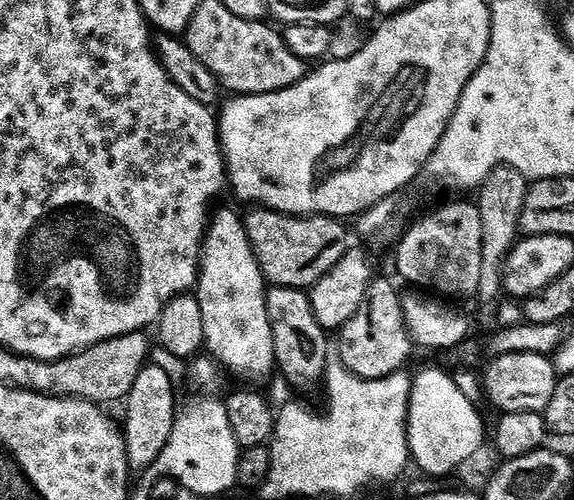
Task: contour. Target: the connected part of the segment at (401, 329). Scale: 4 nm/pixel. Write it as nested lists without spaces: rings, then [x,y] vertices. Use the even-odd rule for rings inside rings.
[[[373,277],[368,291],[362,300],[360,307],[343,326],[339,327],[340,354],[338,360],[354,376],[359,378],[385,378],[405,369],[408,357],[414,352],[414,345],[410,332],[407,331],[406,320],[403,318],[403,297],[401,292],[396,291],[396,286],[388,278]]]

